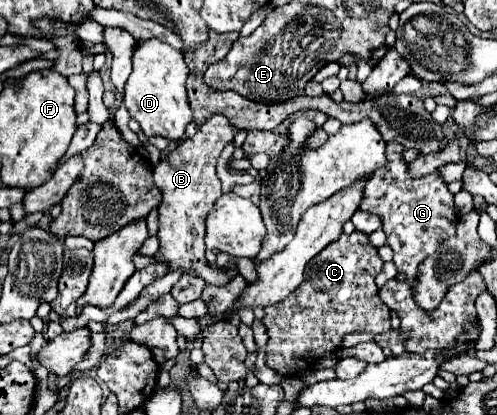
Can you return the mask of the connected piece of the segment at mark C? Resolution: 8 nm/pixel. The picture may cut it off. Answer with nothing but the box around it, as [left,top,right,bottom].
[263,231,389,377]

